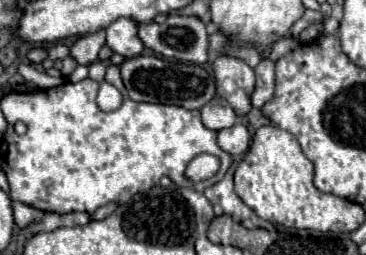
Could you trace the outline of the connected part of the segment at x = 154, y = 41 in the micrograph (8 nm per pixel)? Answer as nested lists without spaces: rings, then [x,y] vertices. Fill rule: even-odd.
[[[168,16],[166,22],[138,26],[138,38],[156,54],[180,62],[204,64],[208,60],[208,34],[196,16]]]

